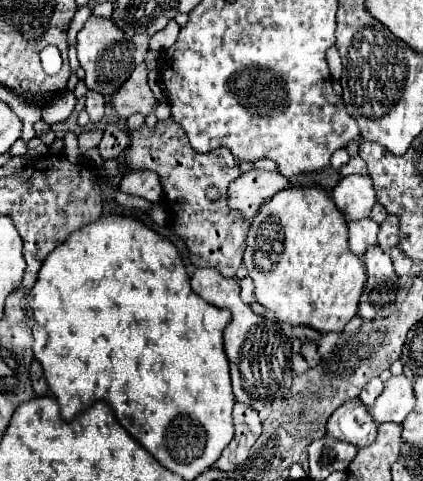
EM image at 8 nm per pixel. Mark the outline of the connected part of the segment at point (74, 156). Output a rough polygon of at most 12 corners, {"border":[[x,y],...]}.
{"border":[[67,132],[65,156],[71,162],[77,162],[81,154],[77,150],[75,132]]}

